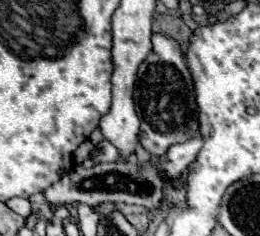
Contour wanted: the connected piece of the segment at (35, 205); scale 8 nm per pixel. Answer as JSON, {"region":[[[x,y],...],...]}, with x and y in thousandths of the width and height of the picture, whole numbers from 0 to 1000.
{"region":[[[138,818],[115,835],[115,860],[123,860],[123,903],[138,911],[162,911],[169,928],[200,928],[200,886],[185,869],[185,852],[169,843],[162,818]]]}

